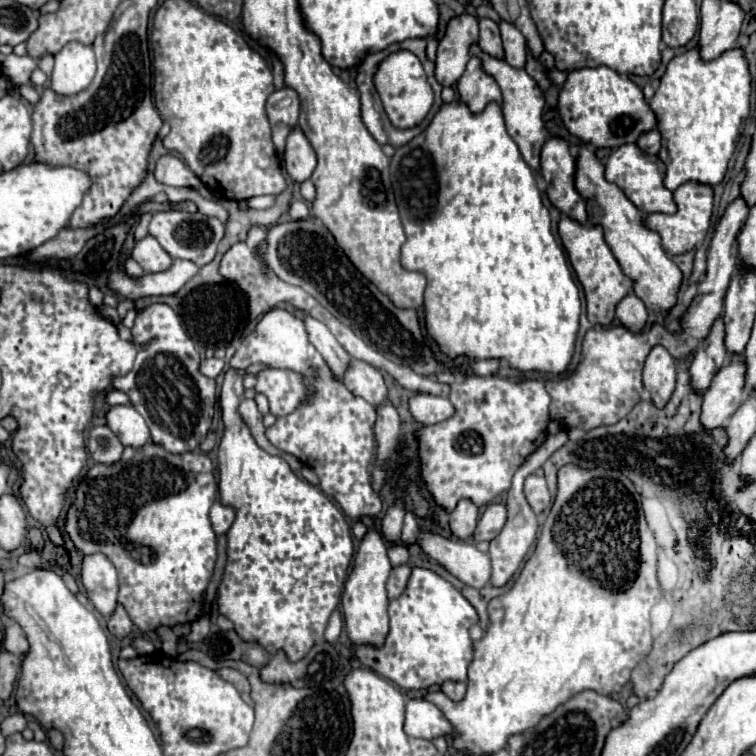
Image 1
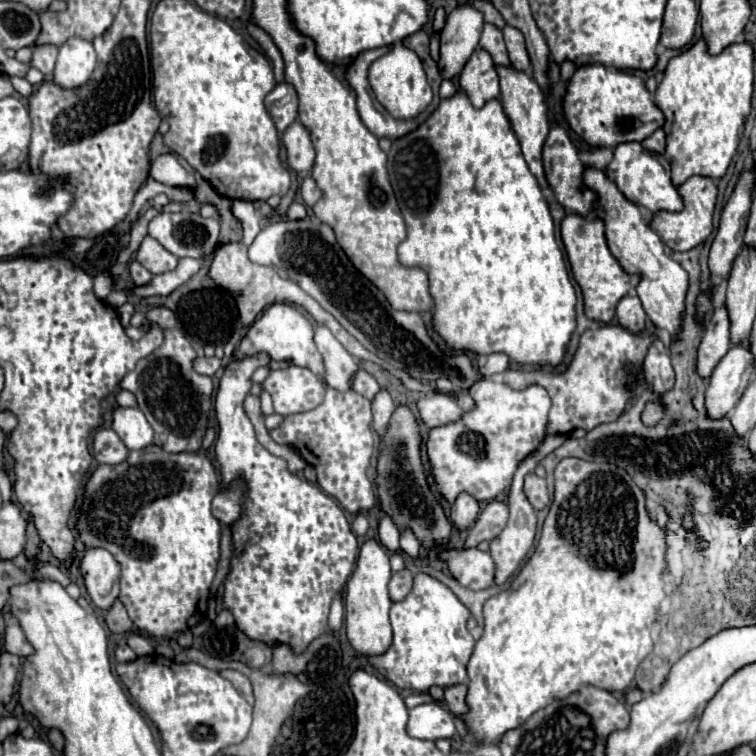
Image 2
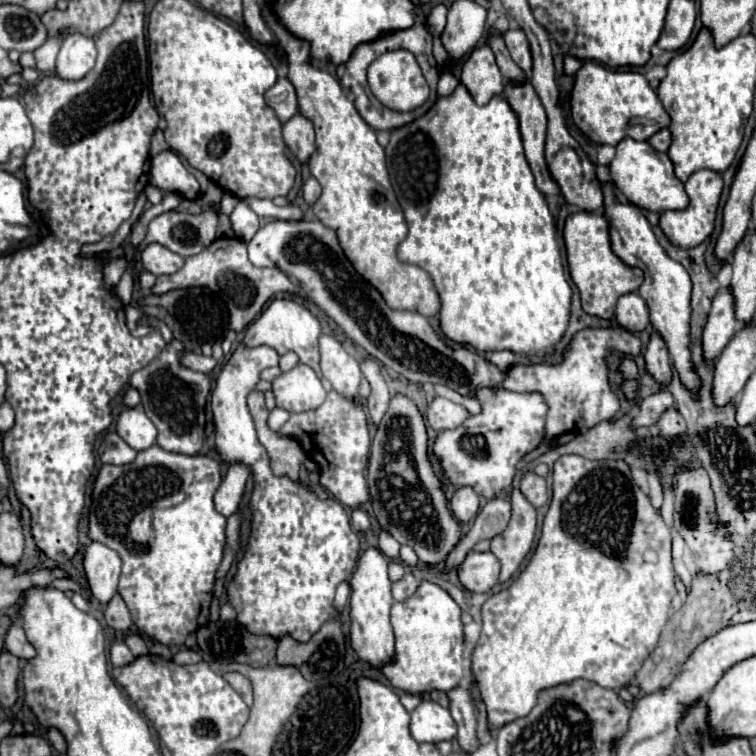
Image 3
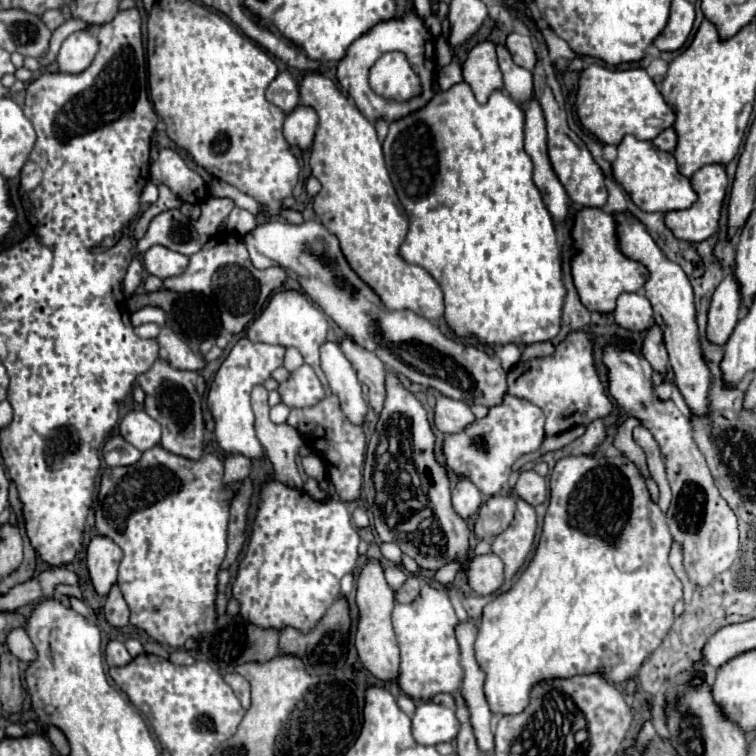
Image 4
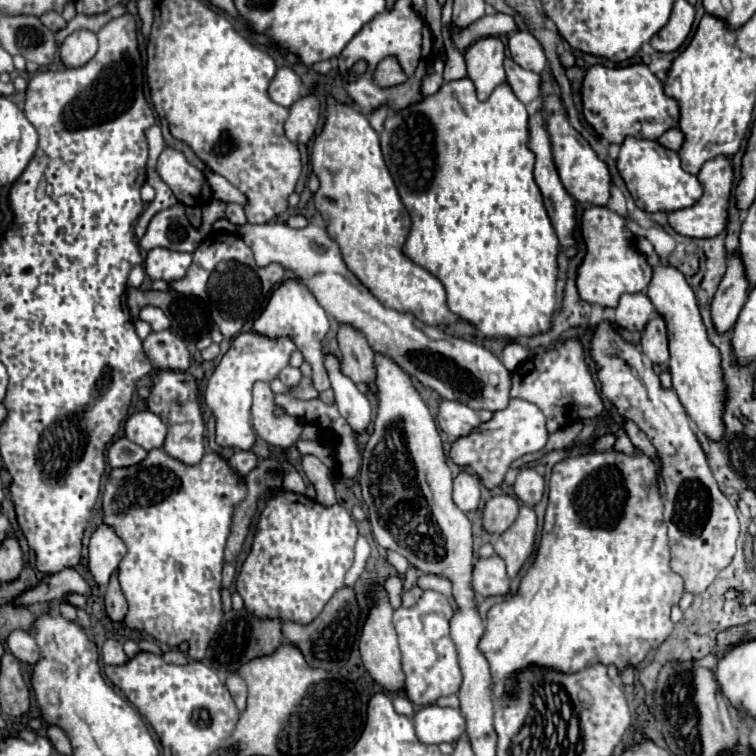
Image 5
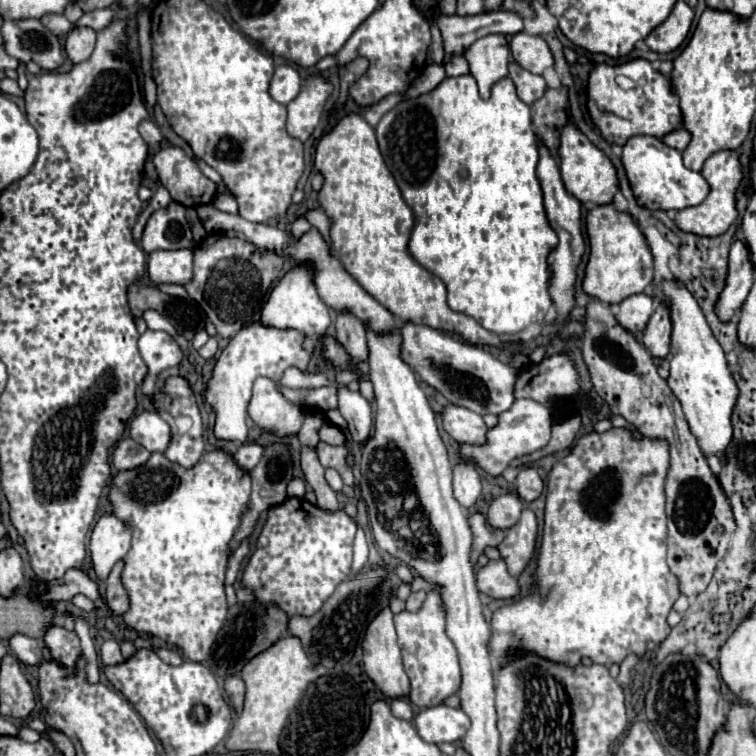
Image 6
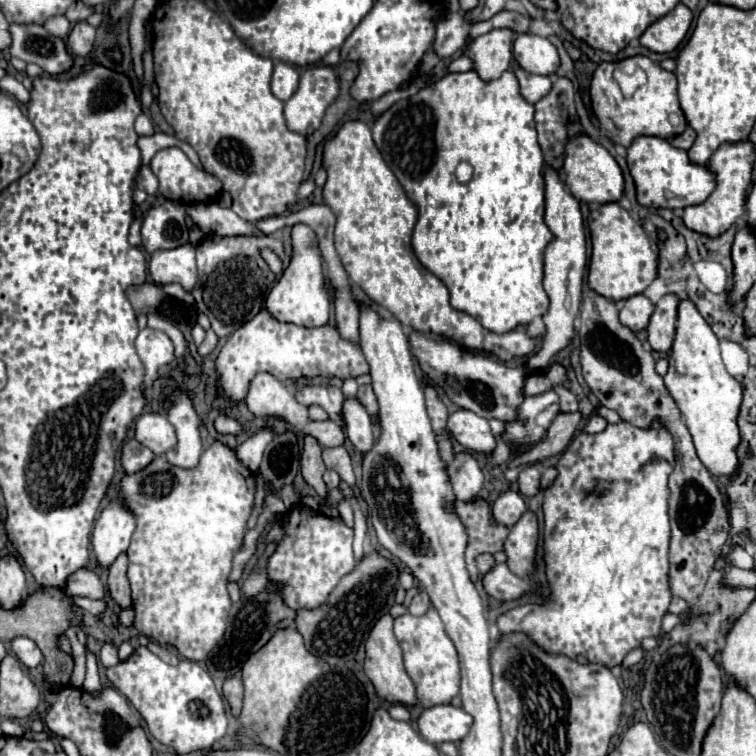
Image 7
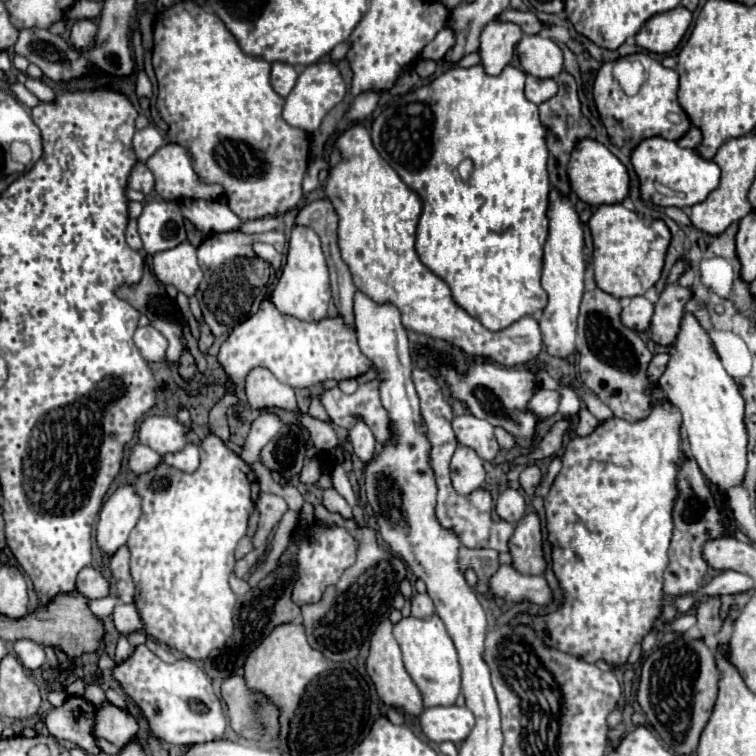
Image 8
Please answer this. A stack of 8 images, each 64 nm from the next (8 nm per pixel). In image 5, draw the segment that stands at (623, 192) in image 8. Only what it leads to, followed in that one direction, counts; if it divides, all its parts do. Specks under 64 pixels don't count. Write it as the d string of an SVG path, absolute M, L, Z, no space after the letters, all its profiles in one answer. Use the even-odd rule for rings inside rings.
M542 76L542 100L544 100L544 110L546 110L546 120L548 120L552 154L554 154L554 162L556 162L556 168L558 168L558 174L560 174L564 188L580 204L590 202L590 204L596 204L596 206L606 206L608 200L610 200L610 186L612 186L610 170L608 170L606 162L602 162L598 158L598 154L592 150L592 146L584 138L580 138L580 134L568 124L560 96L552 90L546 76Z

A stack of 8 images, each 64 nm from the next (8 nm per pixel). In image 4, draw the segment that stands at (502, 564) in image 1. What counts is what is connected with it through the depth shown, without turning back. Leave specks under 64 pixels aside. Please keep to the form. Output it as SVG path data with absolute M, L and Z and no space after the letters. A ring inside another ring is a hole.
M518 500L516 506L518 508L516 508L516 516L514 516L512 524L500 536L496 536L492 542L492 552L496 556L500 556L504 566L506 566L504 568L506 580L512 580L512 576L524 564L526 556L532 550L534 534L536 534L536 512L534 512L534 508L524 500Z

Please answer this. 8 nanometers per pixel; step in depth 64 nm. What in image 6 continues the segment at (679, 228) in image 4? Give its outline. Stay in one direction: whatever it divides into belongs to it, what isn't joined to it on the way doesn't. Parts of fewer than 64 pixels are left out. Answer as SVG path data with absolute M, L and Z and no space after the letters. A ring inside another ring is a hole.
M720 150L720 152L714 152L706 160L706 164L702 168L702 174L704 174L704 178L710 184L708 198L702 204L698 204L698 206L680 210L676 214L676 218L674 218L674 222L684 232L692 232L692 234L698 234L698 236L720 236L738 218L738 210L736 210L736 190L740 188L742 178L744 178L744 170L742 170L742 164L740 164L740 154L736 150Z

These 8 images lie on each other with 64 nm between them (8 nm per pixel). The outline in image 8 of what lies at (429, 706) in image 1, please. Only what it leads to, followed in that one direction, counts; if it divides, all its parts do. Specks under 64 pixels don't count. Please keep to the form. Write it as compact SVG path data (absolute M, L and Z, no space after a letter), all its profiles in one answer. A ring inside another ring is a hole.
M434 706L426 708L420 716L422 734L430 742L454 742L466 740L474 726L474 714L466 706Z

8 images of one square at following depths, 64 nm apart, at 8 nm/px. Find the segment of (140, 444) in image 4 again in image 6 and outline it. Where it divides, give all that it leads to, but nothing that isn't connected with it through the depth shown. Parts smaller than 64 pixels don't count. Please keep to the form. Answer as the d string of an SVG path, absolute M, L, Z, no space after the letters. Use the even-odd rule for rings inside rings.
M142 412L130 424L130 438L142 444L148 452L166 452L172 432L158 412Z

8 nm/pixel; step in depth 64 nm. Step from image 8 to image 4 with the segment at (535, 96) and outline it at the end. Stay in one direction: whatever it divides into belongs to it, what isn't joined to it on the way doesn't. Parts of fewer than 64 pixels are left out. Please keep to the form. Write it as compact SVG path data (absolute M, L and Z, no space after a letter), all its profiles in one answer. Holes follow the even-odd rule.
M498 46L498 62L500 62L500 70L504 74L506 92L518 104L528 102L534 96L534 92L532 92L532 72L514 64L510 52L504 46Z

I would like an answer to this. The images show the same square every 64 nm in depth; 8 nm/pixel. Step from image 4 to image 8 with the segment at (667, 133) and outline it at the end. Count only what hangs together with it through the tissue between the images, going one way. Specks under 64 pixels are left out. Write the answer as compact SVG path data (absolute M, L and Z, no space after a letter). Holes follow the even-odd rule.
M692 126L692 128L688 130L688 134L678 140L678 144L680 144L682 148L698 148L700 142L702 142L702 132L700 132L698 126Z

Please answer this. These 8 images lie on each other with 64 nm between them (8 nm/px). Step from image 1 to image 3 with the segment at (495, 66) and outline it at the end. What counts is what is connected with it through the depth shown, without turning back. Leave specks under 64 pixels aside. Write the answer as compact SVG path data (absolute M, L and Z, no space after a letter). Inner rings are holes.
M530 82L522 84L522 86L514 86L514 84L506 84L506 90L504 90L504 96L508 98L510 106L514 108L514 112L518 114L518 120L520 120L520 132L522 132L522 140L524 140L524 150L526 150L526 158L530 162L530 168L532 168L532 174L536 178L536 186L538 190L544 194L544 196L556 196L560 198L560 188L558 184L554 182L548 166L546 166L546 160L544 160L544 140L546 140L546 112L544 112L544 106L540 102L540 98L536 96L534 88Z

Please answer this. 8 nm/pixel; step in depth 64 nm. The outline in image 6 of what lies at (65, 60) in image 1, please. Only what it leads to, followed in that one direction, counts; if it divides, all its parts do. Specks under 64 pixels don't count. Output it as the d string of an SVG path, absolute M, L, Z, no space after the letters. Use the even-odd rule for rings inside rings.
M72 28L66 36L66 42L64 42L64 48L66 48L66 54L68 58L78 64L78 62L84 62L90 58L92 50L94 50L94 44L96 44L96 32L92 28Z

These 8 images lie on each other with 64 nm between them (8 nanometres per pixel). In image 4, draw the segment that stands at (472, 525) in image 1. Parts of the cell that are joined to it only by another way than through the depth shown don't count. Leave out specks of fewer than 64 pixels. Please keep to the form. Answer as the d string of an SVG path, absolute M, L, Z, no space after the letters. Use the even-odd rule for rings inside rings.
M464 476L458 480L458 484L452 490L452 506L462 518L470 518L478 512L482 504L480 490Z

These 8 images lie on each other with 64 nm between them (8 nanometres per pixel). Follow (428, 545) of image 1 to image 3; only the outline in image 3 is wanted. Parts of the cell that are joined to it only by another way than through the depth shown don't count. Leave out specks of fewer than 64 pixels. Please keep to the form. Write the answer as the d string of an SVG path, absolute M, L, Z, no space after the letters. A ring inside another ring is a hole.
M468 552L462 566L456 568L460 582L470 592L490 592L492 586L498 584L500 562L492 552Z

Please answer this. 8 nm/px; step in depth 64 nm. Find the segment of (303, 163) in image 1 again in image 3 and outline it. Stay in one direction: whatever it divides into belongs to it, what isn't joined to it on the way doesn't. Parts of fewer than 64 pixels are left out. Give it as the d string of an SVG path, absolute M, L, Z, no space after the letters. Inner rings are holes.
M300 112L284 124L282 136L284 136L286 146L294 152L294 156L300 162L306 162L310 154L314 152L314 126Z

